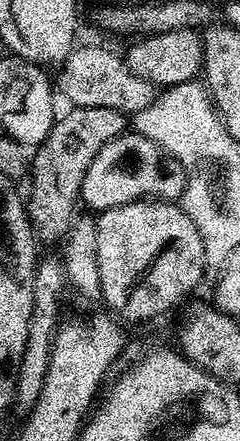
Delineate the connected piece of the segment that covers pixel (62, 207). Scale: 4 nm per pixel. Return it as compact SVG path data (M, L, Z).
M88 106L71 107L57 117L42 144L37 145L31 157L30 182L32 190L28 192L27 212L35 237L43 244L54 244L63 239L70 231L75 219L74 207L79 207L82 183L100 150L112 139L127 131L127 117L115 108Z

